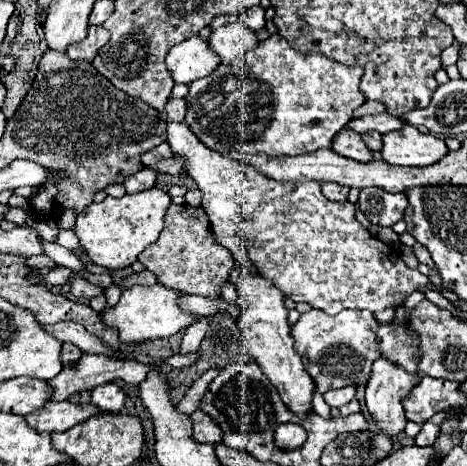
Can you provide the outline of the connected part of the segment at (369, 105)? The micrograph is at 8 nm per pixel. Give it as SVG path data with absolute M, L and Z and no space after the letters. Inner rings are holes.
M367 100L363 106L359 106L355 112L353 112L353 120L355 118L361 118L365 114L379 114L379 112L385 112L385 106L381 102L371 102Z

